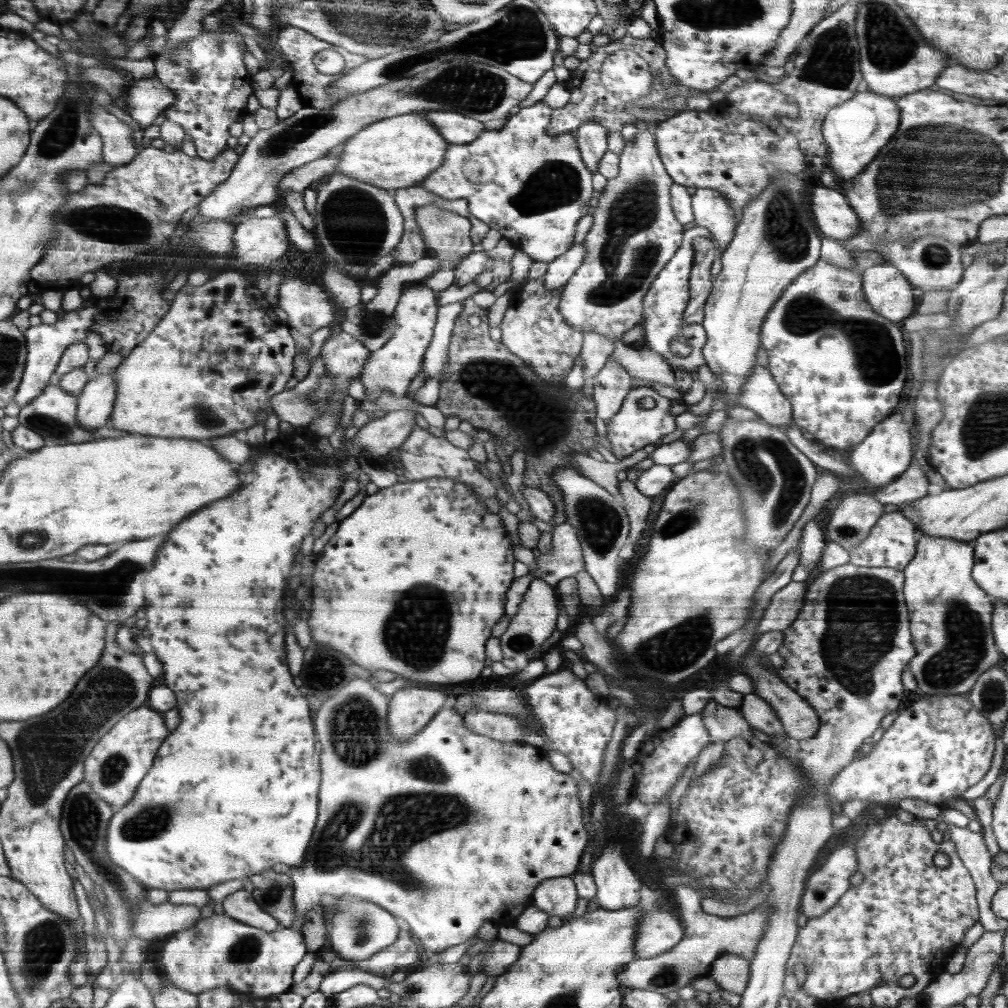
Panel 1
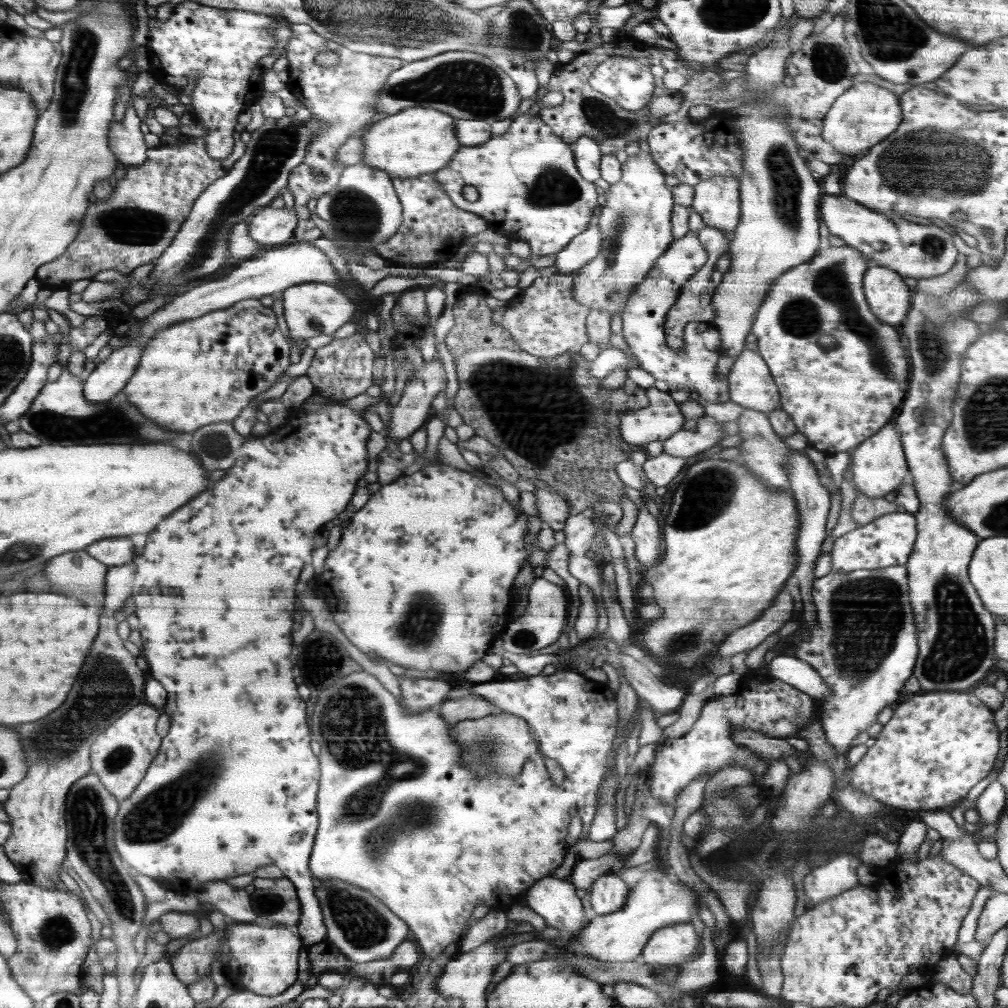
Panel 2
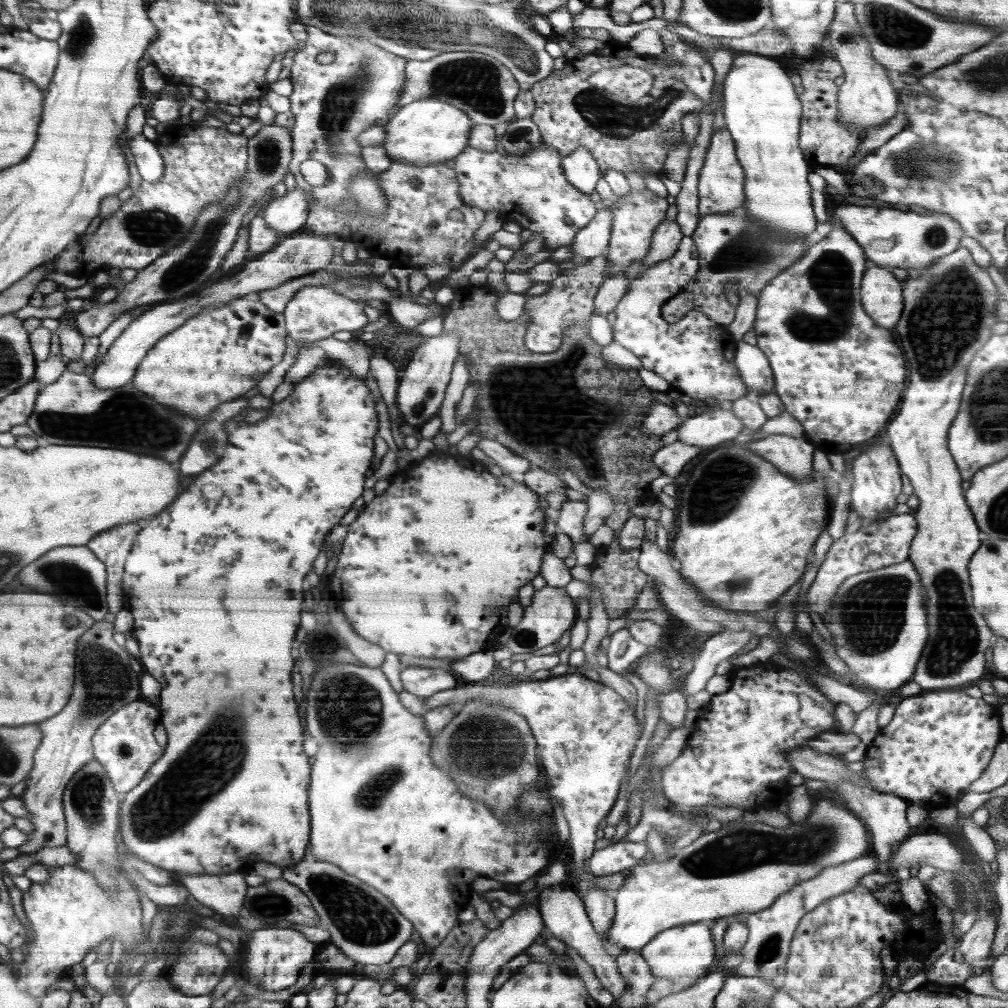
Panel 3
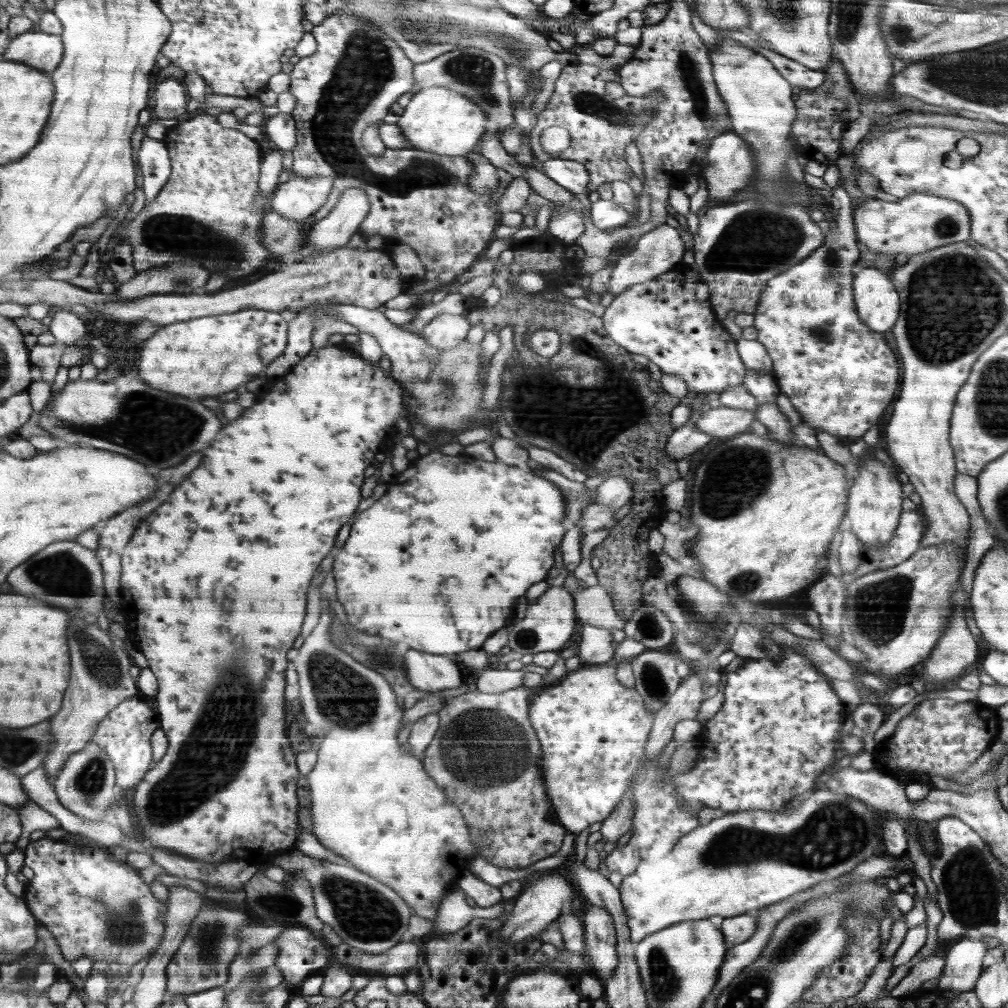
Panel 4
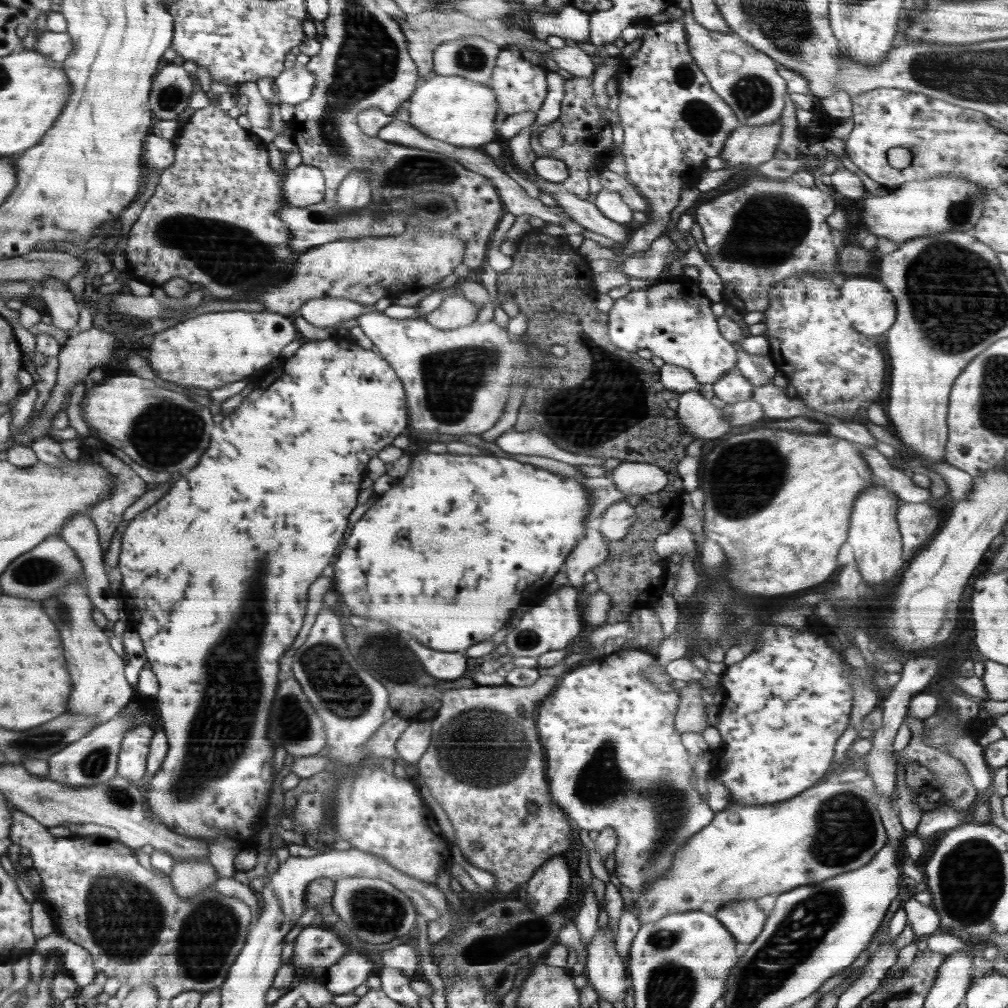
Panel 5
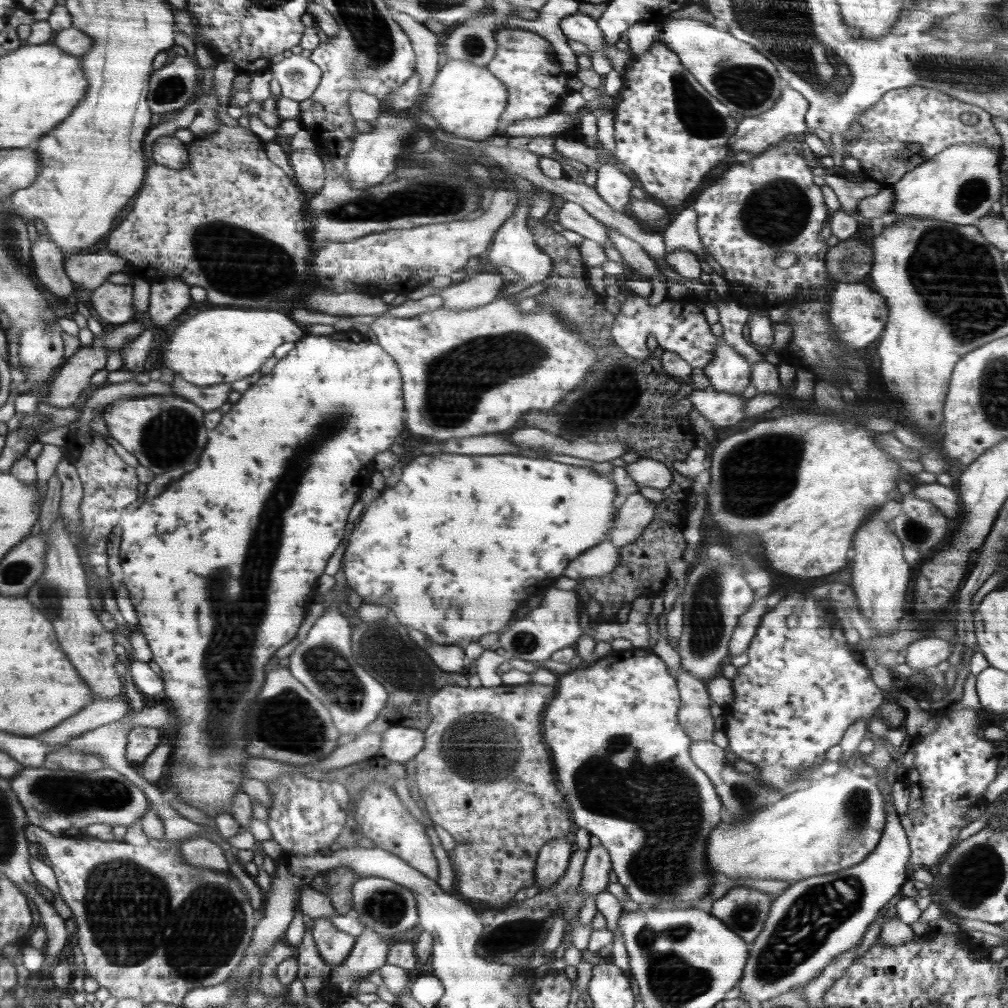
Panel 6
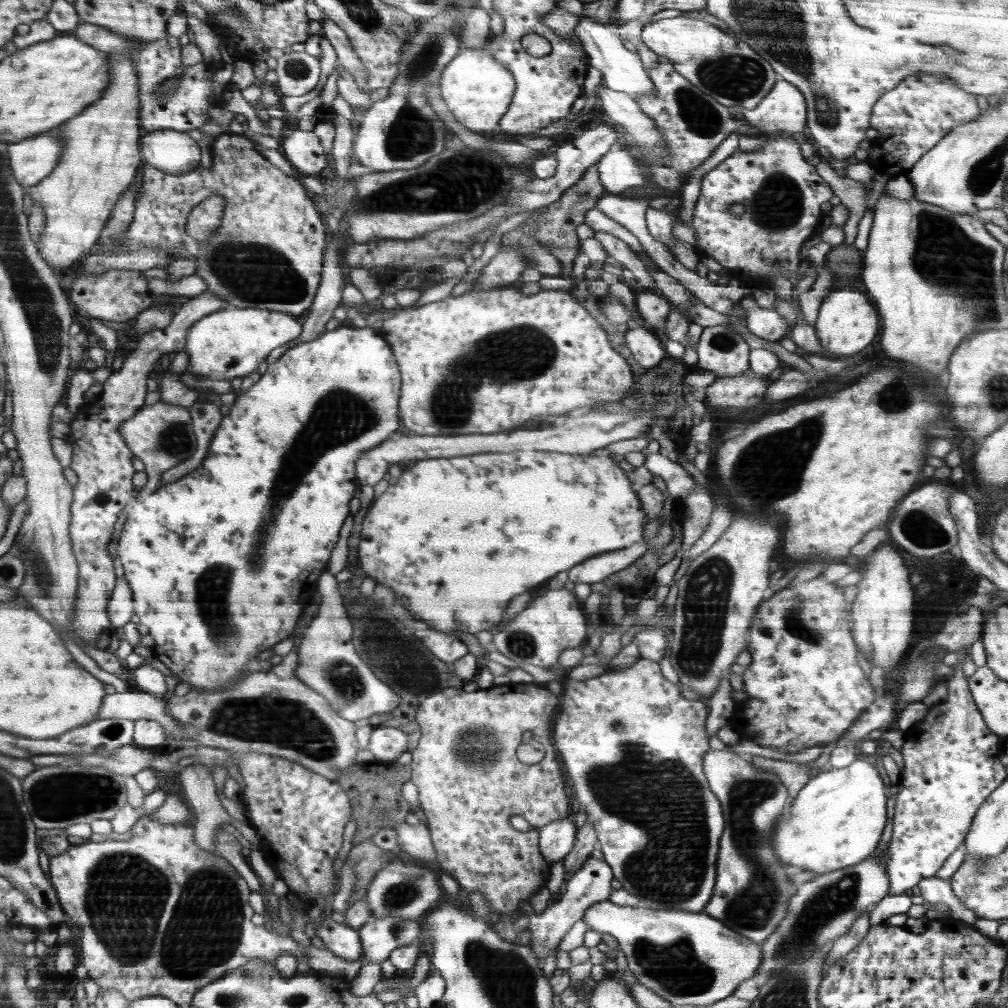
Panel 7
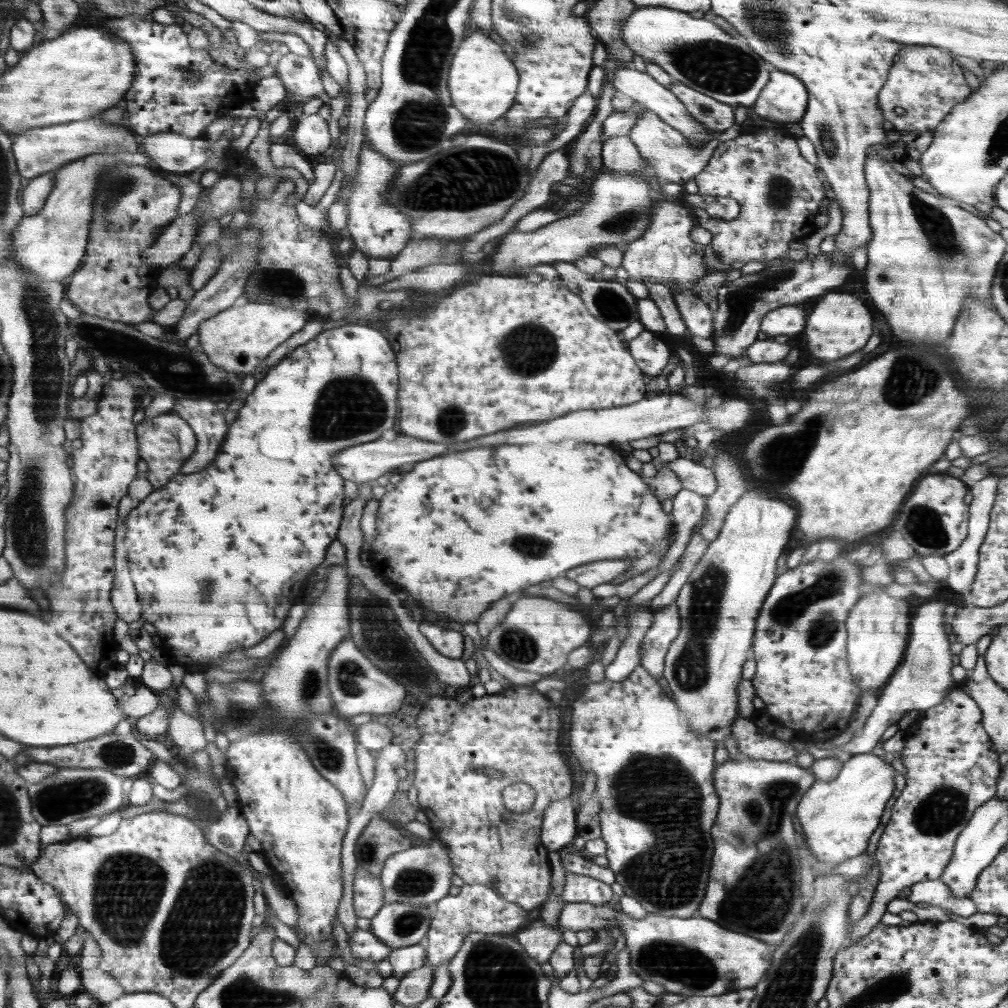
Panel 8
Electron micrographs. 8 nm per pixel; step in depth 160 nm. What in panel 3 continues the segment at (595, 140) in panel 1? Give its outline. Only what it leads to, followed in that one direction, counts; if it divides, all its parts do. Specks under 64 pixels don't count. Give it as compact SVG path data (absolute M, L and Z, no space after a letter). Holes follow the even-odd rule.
M578 148L568 156L563 156L562 166L568 183L584 194L591 195L601 180L596 159L586 148Z

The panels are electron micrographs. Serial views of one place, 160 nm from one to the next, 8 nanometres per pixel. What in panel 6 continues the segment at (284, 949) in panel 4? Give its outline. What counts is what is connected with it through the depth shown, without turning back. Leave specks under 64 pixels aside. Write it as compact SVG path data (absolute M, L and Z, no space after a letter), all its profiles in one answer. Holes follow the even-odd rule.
M318 917L311 930L315 947L318 949L322 960L329 965L339 965L351 954L354 936L351 933L338 929L328 917Z

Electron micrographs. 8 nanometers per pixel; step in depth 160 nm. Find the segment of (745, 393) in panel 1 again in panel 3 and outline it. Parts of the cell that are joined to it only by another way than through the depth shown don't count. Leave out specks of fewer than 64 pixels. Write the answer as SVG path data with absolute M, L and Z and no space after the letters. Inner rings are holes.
M740 339L735 348L735 365L738 374L746 382L748 394L775 391L775 380L768 357L756 345Z

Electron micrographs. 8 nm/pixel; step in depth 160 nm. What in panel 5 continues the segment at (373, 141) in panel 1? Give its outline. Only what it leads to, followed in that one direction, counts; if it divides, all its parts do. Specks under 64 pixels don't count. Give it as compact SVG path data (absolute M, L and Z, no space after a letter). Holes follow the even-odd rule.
M434 76L421 81L411 96L406 108L410 113L408 125L416 128L426 137L446 142L456 147L481 148L491 143L498 130L494 129L494 118L498 112L494 89L466 77Z

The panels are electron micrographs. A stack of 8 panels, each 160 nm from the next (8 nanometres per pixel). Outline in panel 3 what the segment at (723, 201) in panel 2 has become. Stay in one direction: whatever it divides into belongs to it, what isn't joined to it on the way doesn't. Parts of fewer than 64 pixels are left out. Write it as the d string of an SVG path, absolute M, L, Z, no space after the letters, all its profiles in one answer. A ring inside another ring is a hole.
M726 128L716 130L705 154L705 161L697 184L699 214L703 217L710 214L724 214L737 210L746 199L747 176L736 151L737 146Z

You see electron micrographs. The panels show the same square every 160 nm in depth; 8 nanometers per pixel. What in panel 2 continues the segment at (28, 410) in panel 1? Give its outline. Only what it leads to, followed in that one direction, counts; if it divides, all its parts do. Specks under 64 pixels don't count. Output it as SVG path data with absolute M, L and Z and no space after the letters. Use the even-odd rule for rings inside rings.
M47 309L49 318L60 326L63 341L58 350L58 360L64 366L62 376L57 382L49 383L43 393L35 400L34 406L20 419L24 431L40 437L46 444L140 444L140 442L166 442L176 432L166 432L152 424L136 410L130 402L129 396L122 391L112 400L106 402L92 402L87 399L85 392L86 380L76 376L69 368L71 357L71 343L69 334L72 324L62 312Z

